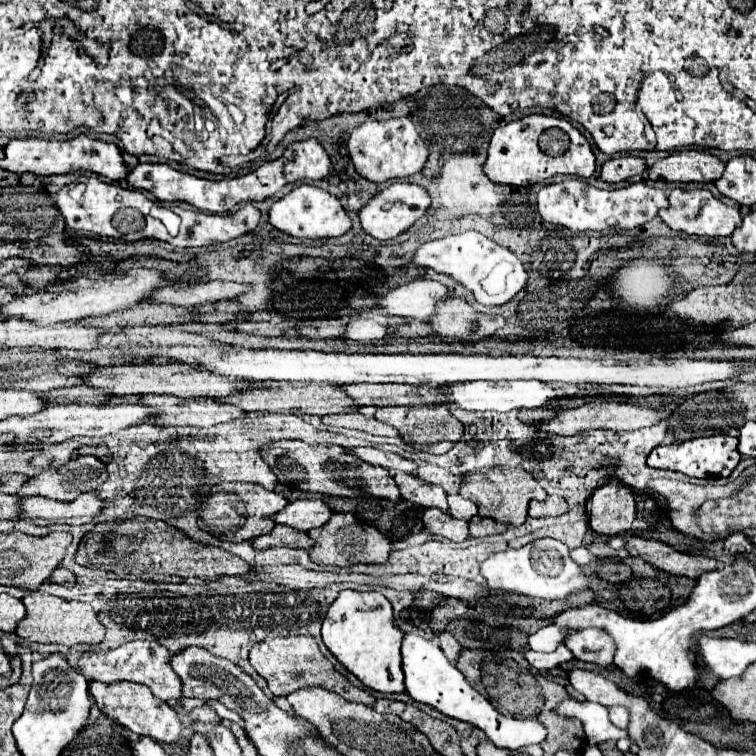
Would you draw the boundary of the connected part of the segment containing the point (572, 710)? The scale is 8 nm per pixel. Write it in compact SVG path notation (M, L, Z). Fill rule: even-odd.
M567 698L555 706L555 712L565 718L577 718L583 724L587 744L599 744L605 740L619 740L629 736L627 730L621 730L611 724L607 716L607 708L597 708L597 704L589 700L579 702L579 700Z

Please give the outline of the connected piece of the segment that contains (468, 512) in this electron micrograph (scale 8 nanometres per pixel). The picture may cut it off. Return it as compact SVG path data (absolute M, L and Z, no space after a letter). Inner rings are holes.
M451 494L449 496L449 514L453 518L473 518L477 514L477 506L473 502L469 502L467 498L461 498L459 494Z

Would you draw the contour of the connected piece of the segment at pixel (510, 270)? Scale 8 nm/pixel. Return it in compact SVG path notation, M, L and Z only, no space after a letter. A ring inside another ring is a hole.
M477 230L451 234L439 240L425 242L415 250L411 262L453 276L457 282L461 282L465 288L469 288L475 294L477 302L485 306L499 306L509 302L527 282L527 272L523 264L517 260L517 256Z

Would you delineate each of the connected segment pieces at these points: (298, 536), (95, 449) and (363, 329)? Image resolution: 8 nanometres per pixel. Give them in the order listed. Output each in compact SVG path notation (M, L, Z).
M277 524L269 534L255 538L253 546L257 550L269 548L269 546L291 546L291 548L311 548L313 538L309 534L301 534L299 530L293 530L291 526Z
M81 446L79 454L91 454L97 456L99 460L103 460L105 464L111 462L111 450L107 446Z
M359 318L347 324L347 332L343 338L357 340L357 342L371 342L371 340L383 340L387 338L387 326L379 324L373 318Z

